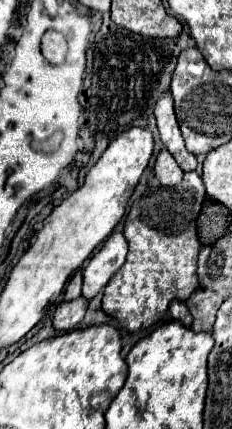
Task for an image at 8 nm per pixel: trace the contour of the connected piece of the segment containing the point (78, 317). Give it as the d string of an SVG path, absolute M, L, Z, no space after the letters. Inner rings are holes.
M82 296L76 300L64 300L56 308L52 324L56 330L62 330L62 332L72 330L82 322L82 318L86 316L86 310L88 310L88 300Z

